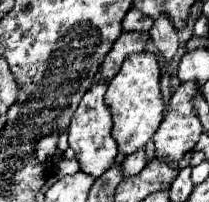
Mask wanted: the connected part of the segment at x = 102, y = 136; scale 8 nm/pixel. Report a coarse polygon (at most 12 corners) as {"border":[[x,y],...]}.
{"border":[[94,84],[68,128],[80,170],[100,178],[118,154],[104,102]]}

